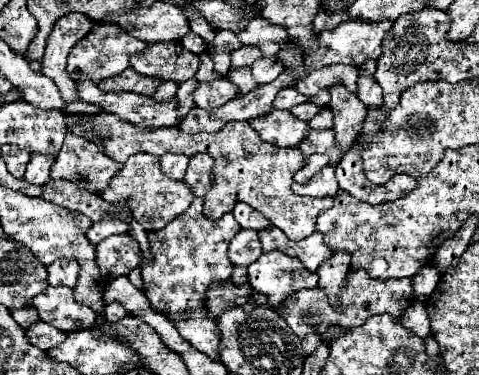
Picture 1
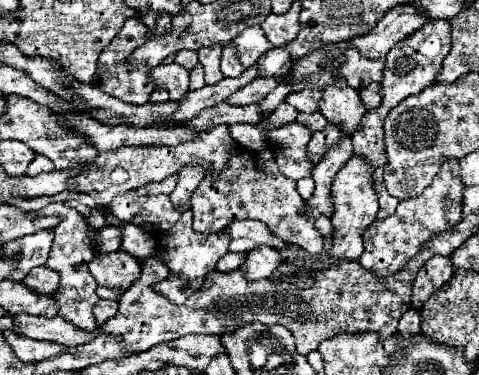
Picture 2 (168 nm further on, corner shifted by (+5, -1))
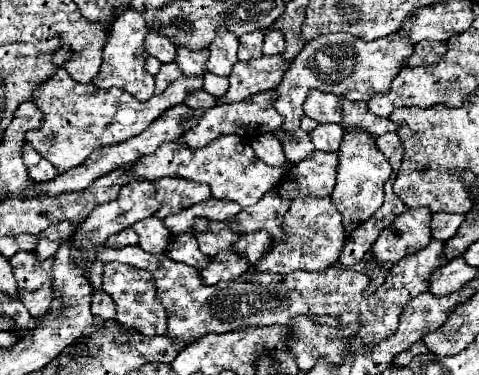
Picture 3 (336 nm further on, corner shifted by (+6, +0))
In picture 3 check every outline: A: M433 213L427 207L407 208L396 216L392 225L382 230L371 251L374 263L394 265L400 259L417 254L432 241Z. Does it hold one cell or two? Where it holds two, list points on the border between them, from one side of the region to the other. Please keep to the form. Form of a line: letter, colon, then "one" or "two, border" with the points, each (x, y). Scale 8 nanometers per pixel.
A: one

